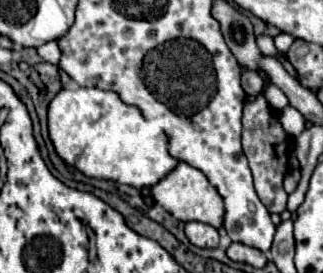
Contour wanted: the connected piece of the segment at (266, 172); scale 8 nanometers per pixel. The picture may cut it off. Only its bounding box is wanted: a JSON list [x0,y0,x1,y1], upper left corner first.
[243,96,291,214]

